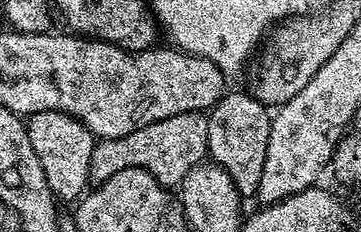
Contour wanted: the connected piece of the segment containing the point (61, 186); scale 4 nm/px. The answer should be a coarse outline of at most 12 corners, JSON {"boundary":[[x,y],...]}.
{"boundary":[[41,111],[25,121],[55,199],[88,192],[97,138],[76,118]]}

